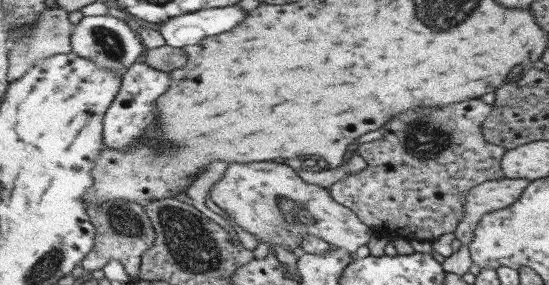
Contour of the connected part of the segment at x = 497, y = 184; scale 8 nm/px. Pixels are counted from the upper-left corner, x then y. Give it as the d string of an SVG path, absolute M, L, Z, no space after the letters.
M526 179L490 180L475 185L467 191L463 202L463 216L452 232L460 244L469 244L477 221L483 214L509 206L518 200L529 184Z

